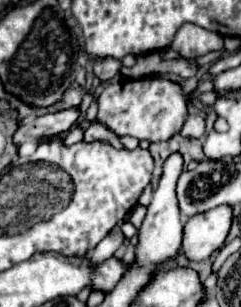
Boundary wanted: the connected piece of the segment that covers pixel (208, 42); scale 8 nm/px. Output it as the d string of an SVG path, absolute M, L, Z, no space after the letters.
M186 22L186 24L182 24L178 28L170 48L176 50L180 56L198 58L198 56L204 56L204 54L208 54L212 50L220 50L222 42L224 40L222 40L220 34Z

